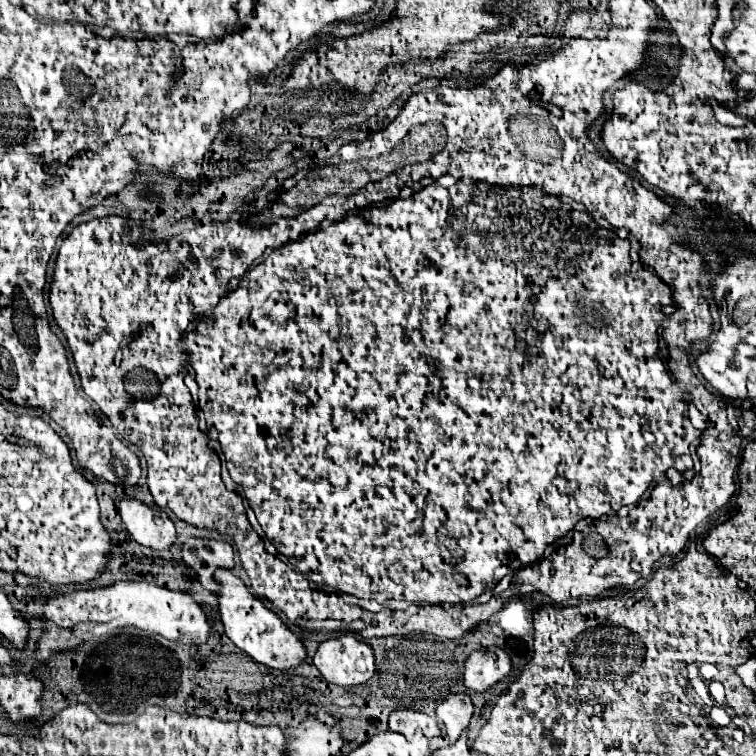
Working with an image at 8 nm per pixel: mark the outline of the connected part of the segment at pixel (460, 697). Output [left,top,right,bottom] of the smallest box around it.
[437,693,473,743]

